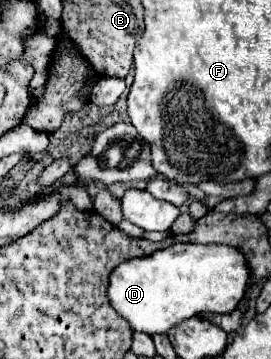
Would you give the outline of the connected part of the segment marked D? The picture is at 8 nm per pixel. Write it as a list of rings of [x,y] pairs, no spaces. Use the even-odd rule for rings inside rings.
[[[174,244],[144,258],[132,258],[110,274],[108,298],[136,332],[166,334],[172,326],[204,314],[230,314],[250,282],[246,256],[226,244]]]

